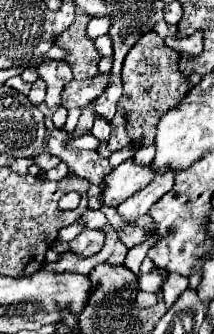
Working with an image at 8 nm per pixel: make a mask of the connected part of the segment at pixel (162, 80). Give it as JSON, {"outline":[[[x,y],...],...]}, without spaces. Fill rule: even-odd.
{"outline":[[[157,32],[145,34],[127,54],[123,62],[123,82],[125,82],[125,92],[119,98],[117,108],[125,110],[127,118],[127,134],[131,138],[131,144],[135,146],[149,146],[153,144],[155,138],[155,128],[165,114],[165,110],[177,106],[181,98],[193,88],[189,84],[189,76],[177,66],[179,64],[179,54],[167,48]]]}

